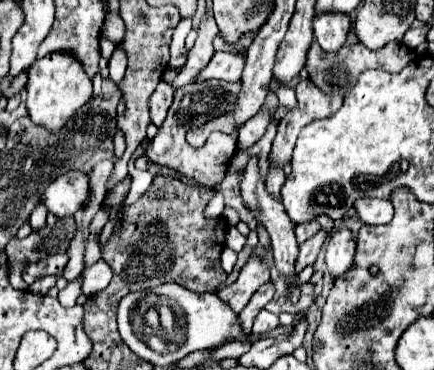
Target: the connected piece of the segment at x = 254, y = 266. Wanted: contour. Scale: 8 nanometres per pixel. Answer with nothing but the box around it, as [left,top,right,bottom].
[218,258,270,314]

